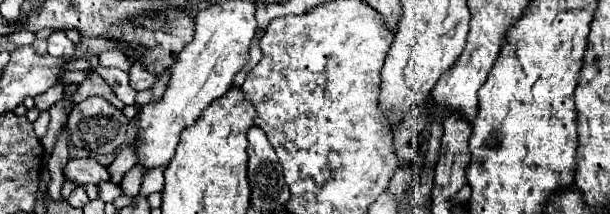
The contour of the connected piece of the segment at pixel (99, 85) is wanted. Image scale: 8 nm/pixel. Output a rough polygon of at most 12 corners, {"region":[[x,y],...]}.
{"region":[[94,70],[78,84],[72,104],[90,96],[102,96],[112,106],[124,108],[124,102]]}

